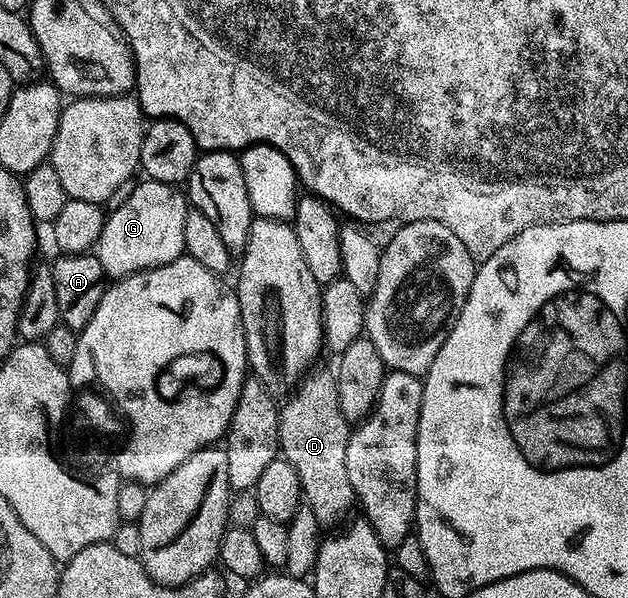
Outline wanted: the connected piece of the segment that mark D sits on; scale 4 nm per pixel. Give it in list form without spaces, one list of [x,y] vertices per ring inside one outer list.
[[[309,371],[283,401],[280,408],[280,451],[283,459],[294,466],[303,503],[314,510],[314,518],[318,518],[322,526],[339,525],[345,519],[343,516],[352,506],[354,508],[350,479],[346,474],[350,422],[342,414],[342,402],[338,402],[335,375],[331,371],[316,371]]]

